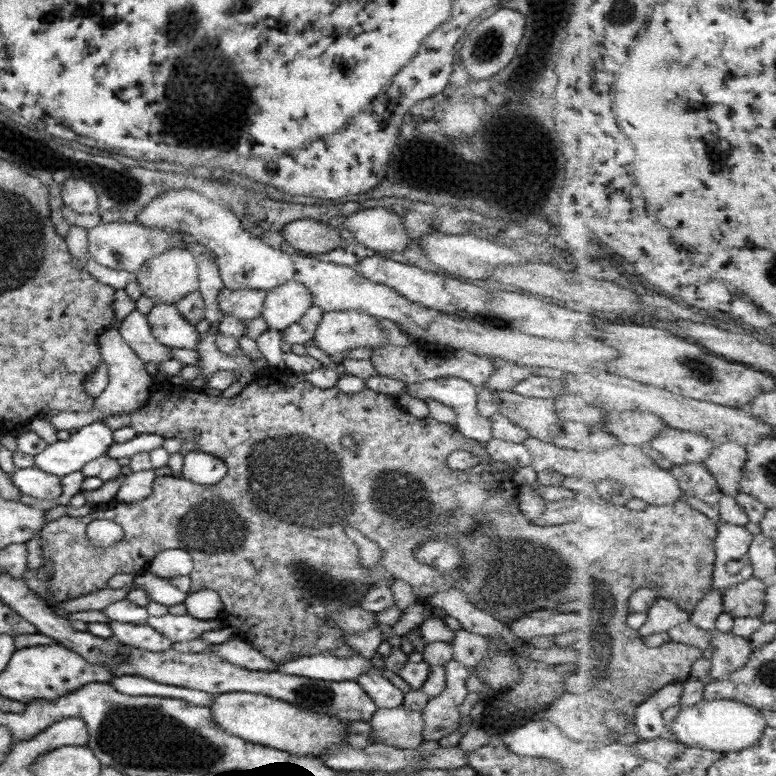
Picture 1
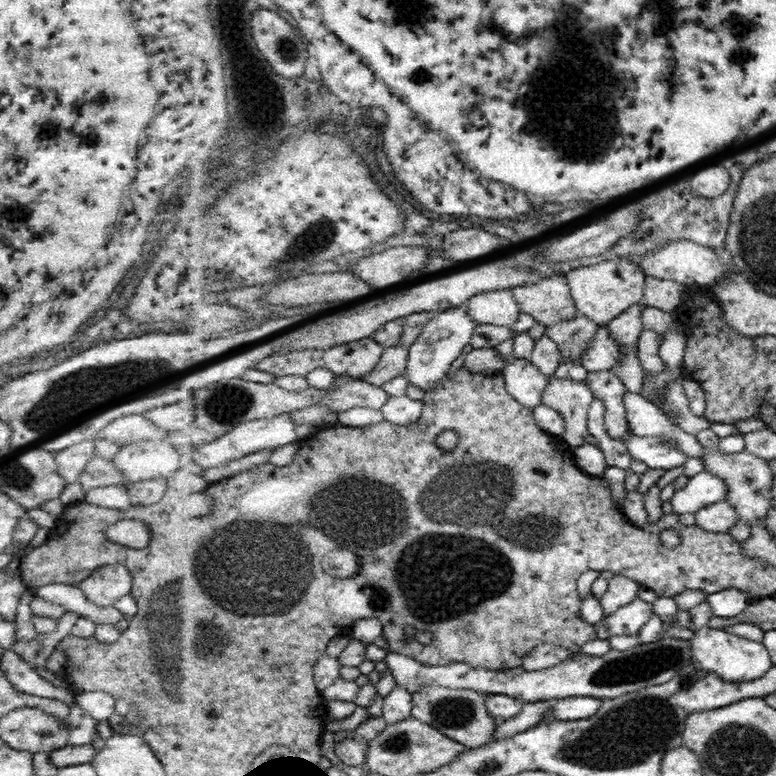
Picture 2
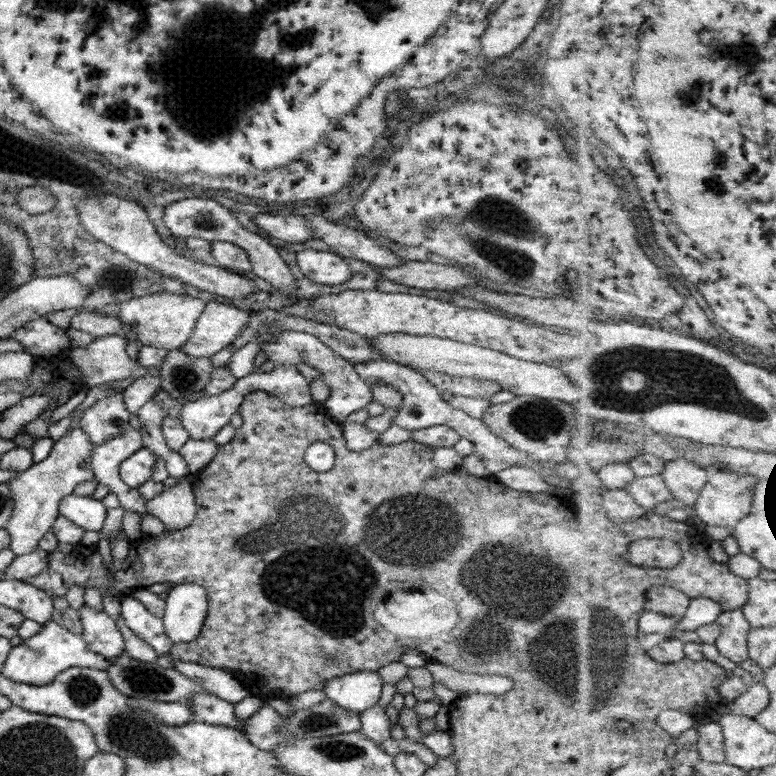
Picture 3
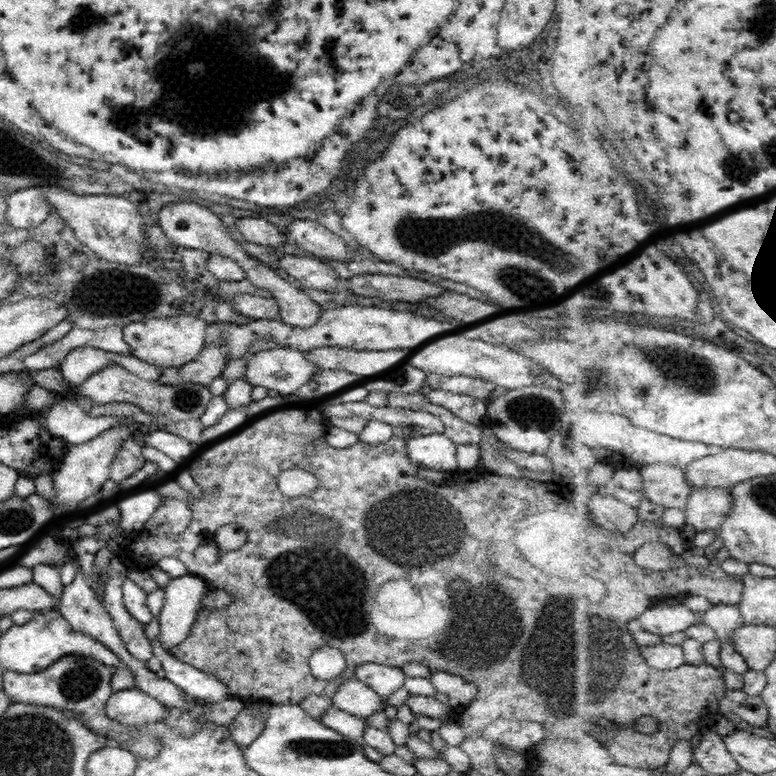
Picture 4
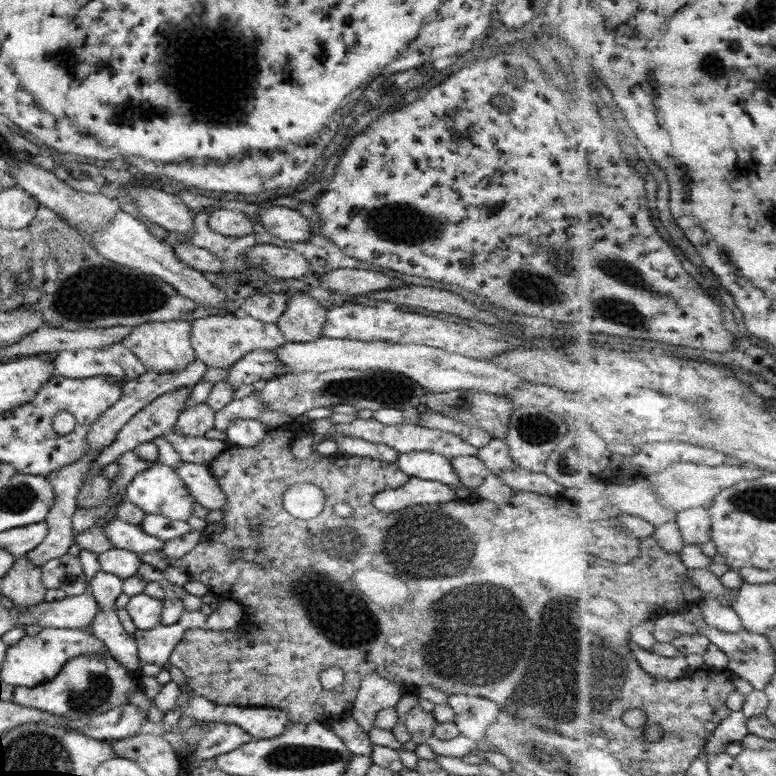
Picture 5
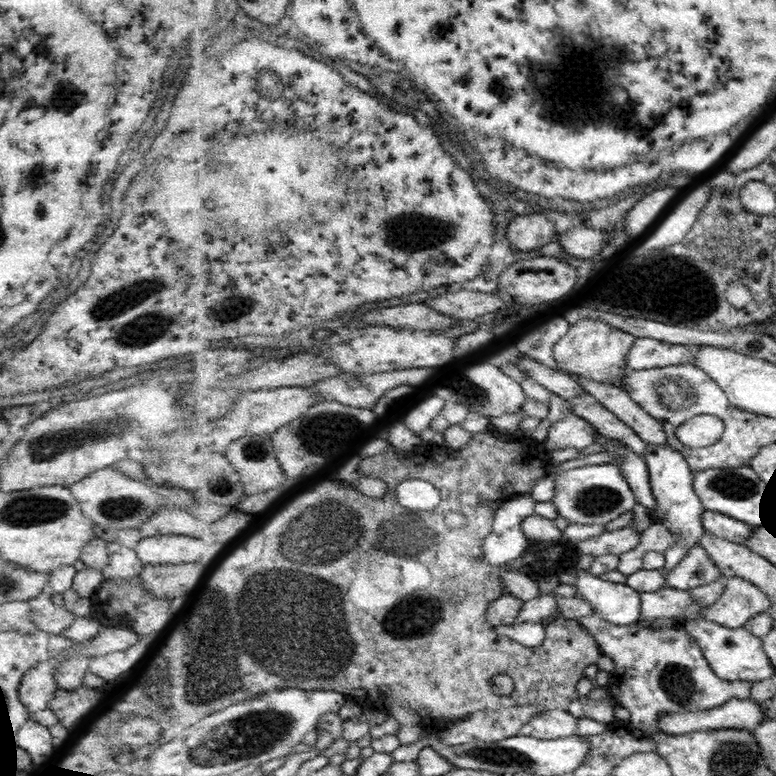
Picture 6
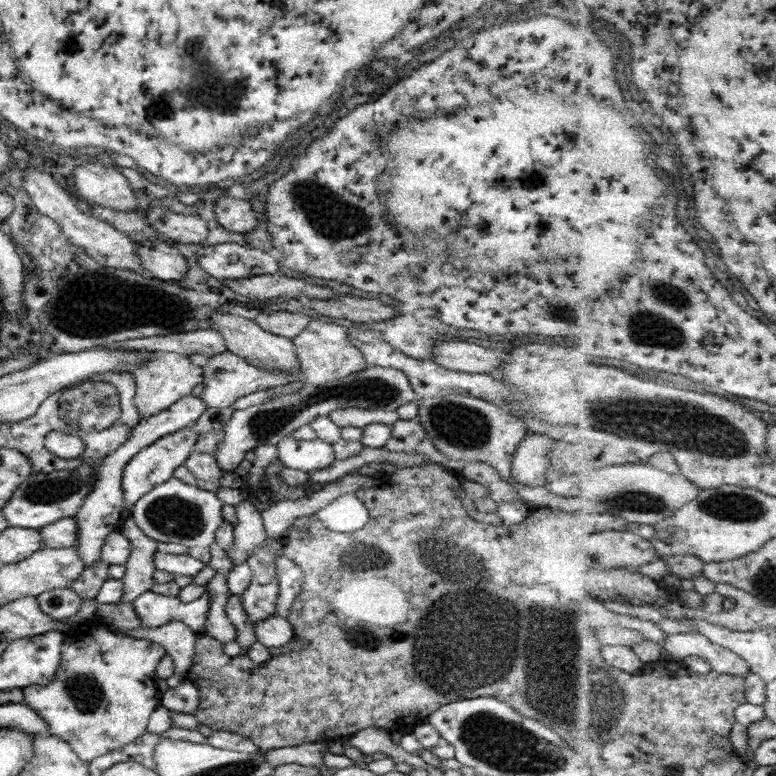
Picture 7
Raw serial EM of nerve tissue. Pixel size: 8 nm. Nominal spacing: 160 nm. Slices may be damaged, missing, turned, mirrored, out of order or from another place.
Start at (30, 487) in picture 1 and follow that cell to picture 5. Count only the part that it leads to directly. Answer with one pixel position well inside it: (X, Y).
(123, 536)

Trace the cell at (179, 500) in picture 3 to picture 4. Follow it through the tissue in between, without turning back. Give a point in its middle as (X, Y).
(173, 517)

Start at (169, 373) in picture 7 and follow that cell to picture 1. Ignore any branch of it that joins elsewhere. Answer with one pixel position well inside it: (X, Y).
(167, 278)

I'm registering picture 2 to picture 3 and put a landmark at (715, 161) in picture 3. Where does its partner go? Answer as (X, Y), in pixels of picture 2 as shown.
(64, 170)

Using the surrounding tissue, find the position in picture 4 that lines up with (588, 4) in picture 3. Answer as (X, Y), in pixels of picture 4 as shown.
(591, 10)

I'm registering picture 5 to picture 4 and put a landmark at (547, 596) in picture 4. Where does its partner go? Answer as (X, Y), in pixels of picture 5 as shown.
(550, 602)

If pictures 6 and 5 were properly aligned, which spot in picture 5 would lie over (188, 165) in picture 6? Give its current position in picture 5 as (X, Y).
(593, 158)

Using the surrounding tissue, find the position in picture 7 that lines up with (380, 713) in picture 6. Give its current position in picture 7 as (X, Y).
(388, 721)

